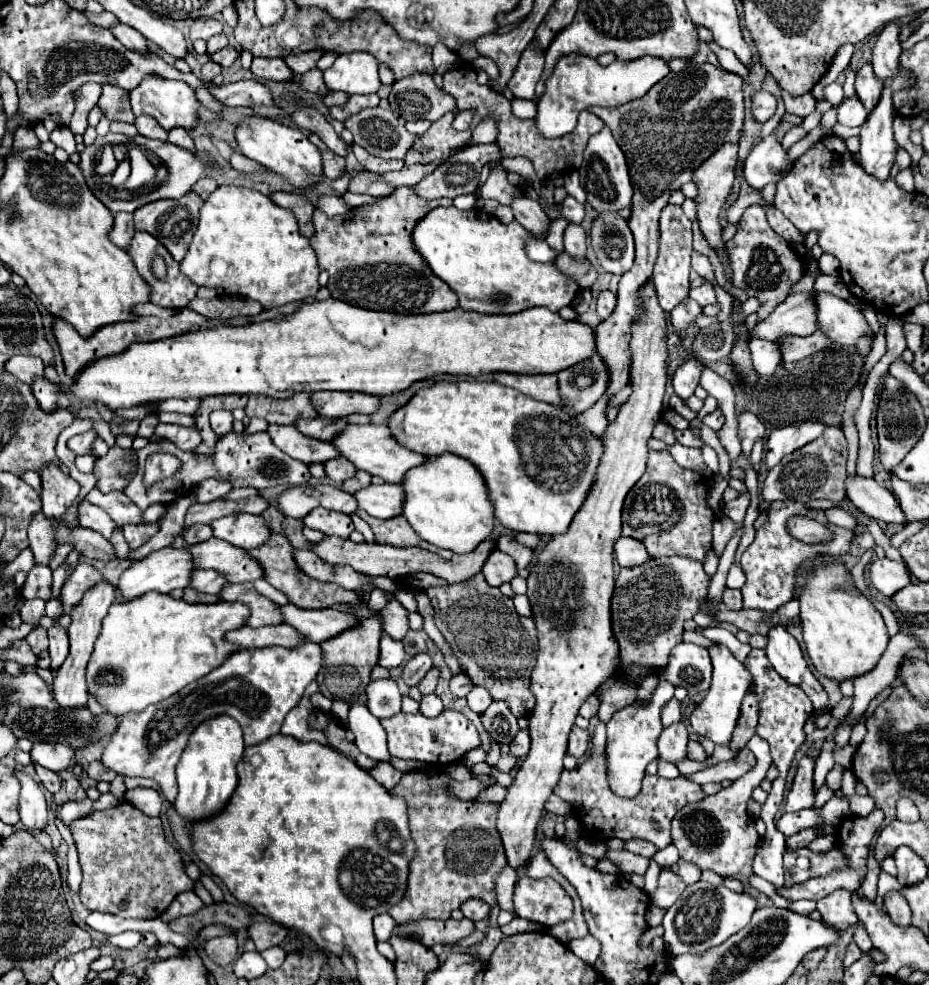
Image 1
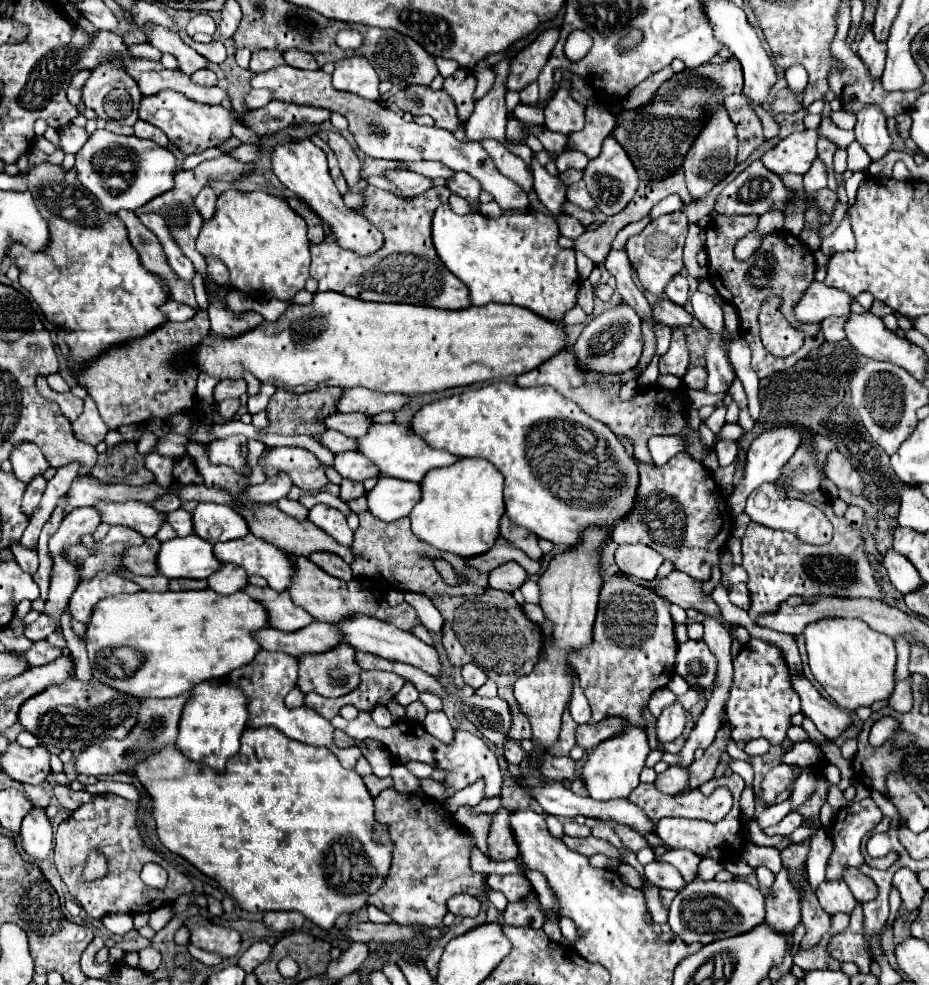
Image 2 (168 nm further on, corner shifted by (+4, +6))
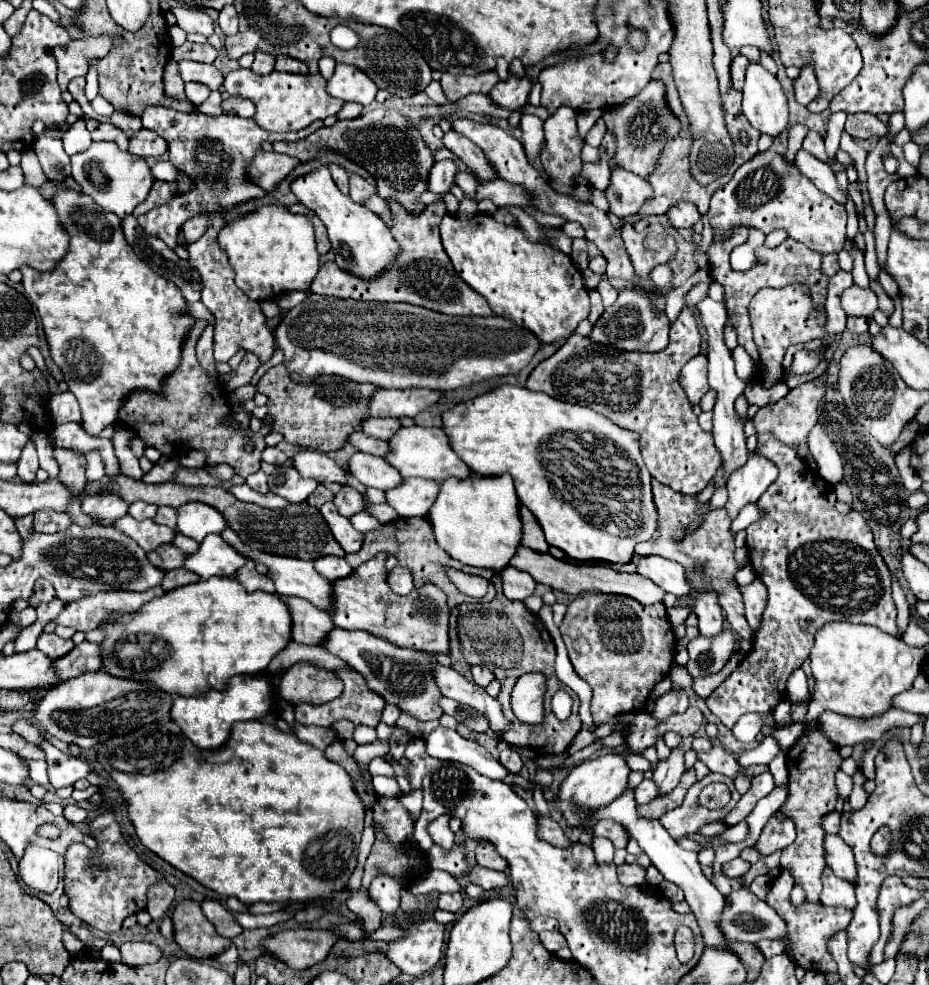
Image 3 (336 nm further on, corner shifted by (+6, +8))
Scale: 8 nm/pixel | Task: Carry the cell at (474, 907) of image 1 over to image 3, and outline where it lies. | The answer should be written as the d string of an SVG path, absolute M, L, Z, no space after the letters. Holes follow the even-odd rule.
M441 894L439 896L439 908L449 912L459 912L463 908L463 896L457 894Z

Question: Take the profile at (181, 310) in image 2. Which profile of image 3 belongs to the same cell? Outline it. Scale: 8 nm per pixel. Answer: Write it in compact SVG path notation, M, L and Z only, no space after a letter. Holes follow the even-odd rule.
M195 302L195 304L189 304L187 306L187 312L195 318L195 320L199 320L199 318L205 318L205 320L209 320L211 318L211 322L213 322L213 316L211 316L211 312L201 304L201 302Z

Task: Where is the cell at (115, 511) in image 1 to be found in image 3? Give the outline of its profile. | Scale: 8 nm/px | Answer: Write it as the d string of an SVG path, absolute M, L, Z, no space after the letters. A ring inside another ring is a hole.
M125 514L123 518L115 520L113 522L115 528L119 528L121 532L125 532L129 538L133 538L145 552L149 550L155 550L157 546L165 544L165 542L171 542L175 532L167 526L159 526L157 522L153 522L151 518L147 520L141 520L137 522L133 516Z

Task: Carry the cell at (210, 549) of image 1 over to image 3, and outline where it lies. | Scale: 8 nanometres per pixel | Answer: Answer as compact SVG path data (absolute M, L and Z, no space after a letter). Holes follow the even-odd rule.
M227 528L221 536L239 554L243 554L245 558L249 558L257 564L265 564L269 568L269 578L273 580L277 594L299 596L299 598L305 598L305 600L313 602L321 610L331 610L331 582L327 578L323 578L321 574L317 574L317 570L313 568L313 562L299 560L299 558L287 558L287 556L275 556L275 554L267 554L267 552L261 552L261 550L251 550L245 542L241 542L241 538L237 538L235 530L231 530L231 528Z

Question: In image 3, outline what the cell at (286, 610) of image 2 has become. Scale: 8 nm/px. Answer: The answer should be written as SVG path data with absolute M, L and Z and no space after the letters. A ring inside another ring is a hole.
M279 596L279 598L287 604L287 608L291 612L291 618L293 618L291 638L295 642L317 646L325 638L325 634L331 628L335 628L335 624L327 616L327 612L323 614L323 610L315 610L315 606L311 606L311 602L303 600L303 598L283 598L283 596Z

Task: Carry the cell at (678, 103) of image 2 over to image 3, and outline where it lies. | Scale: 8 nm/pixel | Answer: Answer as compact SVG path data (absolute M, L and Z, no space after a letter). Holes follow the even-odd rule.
M735 56L731 60L731 82L733 82L735 90L741 90L743 88L745 68L747 68L747 58L745 56Z

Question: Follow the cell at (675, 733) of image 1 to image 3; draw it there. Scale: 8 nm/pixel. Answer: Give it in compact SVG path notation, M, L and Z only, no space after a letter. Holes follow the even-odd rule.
M669 690L667 694L657 698L651 716L657 720L667 720L673 714L683 714L687 710L687 706L689 706L689 702L687 702L687 694L683 690Z

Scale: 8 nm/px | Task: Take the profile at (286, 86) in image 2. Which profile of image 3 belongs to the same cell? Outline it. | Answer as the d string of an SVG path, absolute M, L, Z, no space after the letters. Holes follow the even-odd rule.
M239 68L225 76L223 84L227 94L237 94L243 98L249 98L255 102L255 120L265 130L301 130L309 126L317 118L327 118L331 114L337 114L343 106L337 98L331 98L327 94L327 80L321 74L283 74L283 72L271 72L267 76L259 76L251 70Z

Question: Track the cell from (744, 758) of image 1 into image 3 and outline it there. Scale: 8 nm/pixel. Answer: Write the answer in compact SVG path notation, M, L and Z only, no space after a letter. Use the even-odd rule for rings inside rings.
M645 778L637 788L635 788L635 800L637 804L645 804L651 802L653 798L659 796L659 786L655 786L653 778Z

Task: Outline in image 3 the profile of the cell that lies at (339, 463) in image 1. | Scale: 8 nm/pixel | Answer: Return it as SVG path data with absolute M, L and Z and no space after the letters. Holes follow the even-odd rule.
M355 452L349 460L349 472L365 486L373 486L379 490L395 488L401 482L399 472L393 470L391 464L387 464L385 458Z

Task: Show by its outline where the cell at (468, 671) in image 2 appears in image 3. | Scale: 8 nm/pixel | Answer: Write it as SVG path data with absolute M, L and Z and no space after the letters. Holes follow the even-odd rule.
M471 666L471 674L473 674L473 682L477 686L483 686L483 688L495 678L493 672L487 670L487 668L483 668L483 666Z

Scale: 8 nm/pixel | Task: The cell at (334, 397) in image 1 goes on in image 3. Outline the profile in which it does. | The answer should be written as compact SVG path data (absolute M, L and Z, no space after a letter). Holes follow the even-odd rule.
M409 388L409 390L375 390L369 402L369 416L379 416L379 418L399 418L399 416L409 416L413 418L419 414L423 408L429 404L437 402L443 392L437 390L419 390L419 388Z

